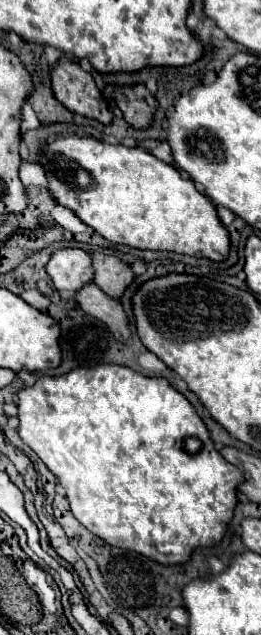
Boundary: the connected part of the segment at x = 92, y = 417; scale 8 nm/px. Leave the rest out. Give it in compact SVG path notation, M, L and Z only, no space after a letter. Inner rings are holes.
M95 365L95 367L79 367L73 369L67 375L61 377L41 377L35 385L25 387L17 393L19 397L19 435L21 439L39 455L39 459L49 467L49 471L57 477L59 485L63 485L65 489L65 497L69 501L69 507L73 511L73 515L97 537L101 537L105 543L125 549L125 551L135 551L159 565L181 565L187 563L191 553L195 551L195 547L215 547L217 543L221 543L223 535L227 533L227 525L233 519L233 511L239 503L237 499L237 487L239 483L245 481L243 473L231 465L229 461L225 461L221 457L221 453L215 449L211 437L209 437L209 429L205 427L203 419L197 415L197 411L193 409L193 405L171 387L171 383L165 377L147 377L141 375L129 367L123 365ZM187 437L197 437L201 439L203 447L197 453L187 453L185 451L185 439Z

